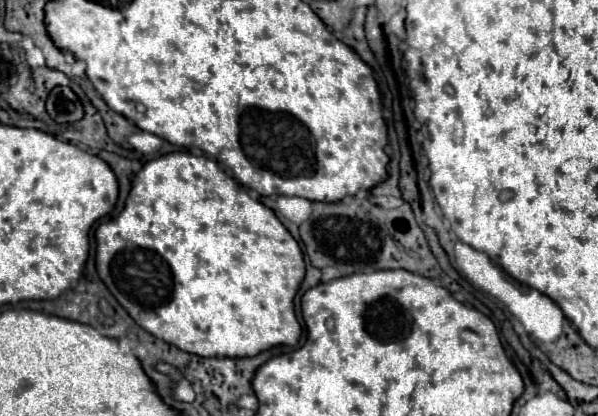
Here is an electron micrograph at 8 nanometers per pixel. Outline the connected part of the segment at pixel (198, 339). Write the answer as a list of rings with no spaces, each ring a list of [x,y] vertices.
[[[169,153],[157,157],[143,165],[143,169],[135,175],[133,189],[125,203],[125,209],[111,221],[105,221],[97,227],[97,273],[107,283],[109,291],[115,299],[125,307],[125,311],[141,325],[145,331],[153,333],[157,339],[163,339],[181,351],[195,353],[199,357],[255,357],[277,345],[297,345],[301,339],[301,325],[295,317],[293,299],[297,289],[305,277],[305,261],[299,243],[291,237],[291,233],[283,227],[277,215],[265,207],[261,201],[255,201],[239,187],[239,183],[229,177],[215,161],[207,157],[195,157],[191,153]]]

